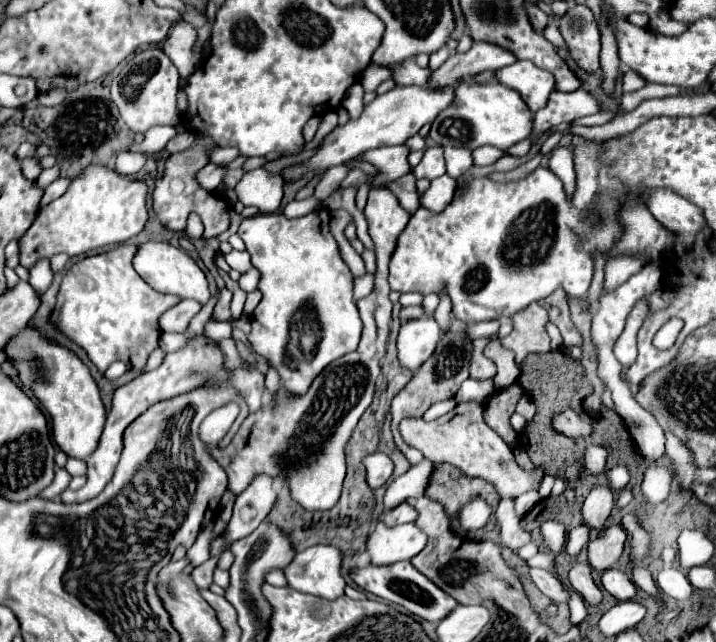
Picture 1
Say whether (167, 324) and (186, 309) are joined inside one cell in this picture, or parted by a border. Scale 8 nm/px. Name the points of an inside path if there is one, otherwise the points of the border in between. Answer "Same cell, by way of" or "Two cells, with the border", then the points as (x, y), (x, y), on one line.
Same cell, by way of (172, 315)

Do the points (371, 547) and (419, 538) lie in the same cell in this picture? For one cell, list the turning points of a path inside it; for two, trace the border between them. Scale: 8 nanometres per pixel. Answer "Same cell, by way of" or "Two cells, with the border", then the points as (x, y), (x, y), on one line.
Same cell, by way of (407, 546)

